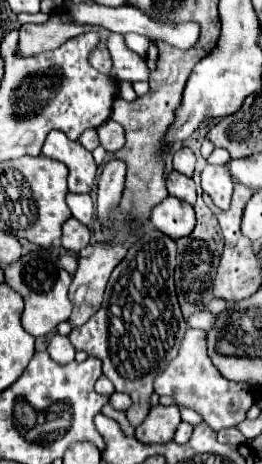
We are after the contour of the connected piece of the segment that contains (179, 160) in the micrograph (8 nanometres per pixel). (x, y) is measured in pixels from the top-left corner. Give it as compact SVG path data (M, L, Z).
M180 148L174 154L174 170L178 170L180 174L192 176L194 166L196 166L196 156L194 156L194 152L190 148Z

